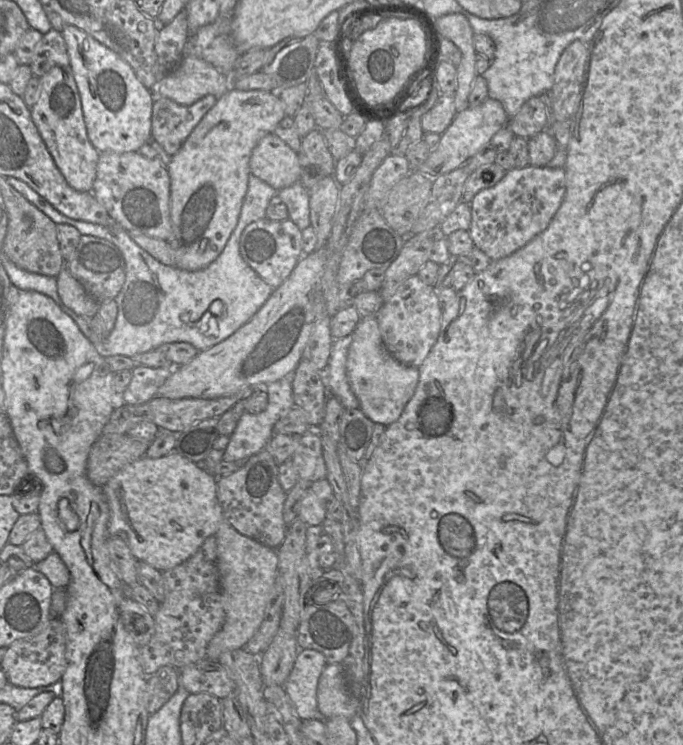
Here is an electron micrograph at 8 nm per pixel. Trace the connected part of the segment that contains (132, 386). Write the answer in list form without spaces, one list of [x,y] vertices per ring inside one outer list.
[[[137,365],[132,370],[132,380],[119,397],[119,402],[129,405],[146,403],[158,395],[159,388],[172,374],[173,368],[150,368]]]

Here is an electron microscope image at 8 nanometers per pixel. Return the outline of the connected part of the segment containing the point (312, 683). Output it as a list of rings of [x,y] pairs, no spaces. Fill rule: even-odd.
[[[299,649],[293,669],[283,688],[301,720],[321,718],[317,687],[319,677],[327,664],[321,652],[314,649]]]

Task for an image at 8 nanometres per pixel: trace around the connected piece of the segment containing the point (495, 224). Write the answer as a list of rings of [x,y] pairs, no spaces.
[[[527,166],[507,171],[495,186],[478,192],[470,202],[471,224],[468,230],[475,247],[483,251],[492,261],[505,258],[542,233],[561,207],[566,195],[566,173],[564,168]]]

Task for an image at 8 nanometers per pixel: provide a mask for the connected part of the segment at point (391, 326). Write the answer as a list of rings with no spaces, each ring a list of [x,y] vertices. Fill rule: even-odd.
[[[417,274],[406,279],[375,316],[387,351],[405,365],[420,367],[440,334],[442,312],[434,286],[423,282]]]

